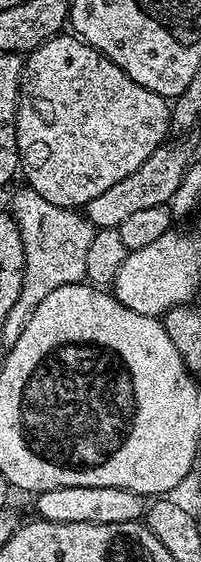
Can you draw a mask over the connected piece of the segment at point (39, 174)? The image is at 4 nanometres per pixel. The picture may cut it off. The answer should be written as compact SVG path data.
M64 36L51 37L50 40L43 41L37 49L33 49L31 53L27 54L24 61L24 72L20 74L20 101L16 105L16 142L20 152L19 172L22 177L24 173L25 179L28 180L25 181L27 188L38 191L38 195L42 195L42 199L50 199L50 203L54 203L58 207L79 210L81 207L86 207L90 203L90 199L102 195L102 191L114 187L114 183L118 183L118 179L126 179L126 175L138 171L138 167L142 167L142 163L146 163L146 159L150 159L152 152L165 144L167 137L164 136L170 133L170 105L165 98L142 87L142 83L134 83L134 79L130 79L130 75L126 75L126 71L122 71L122 67L118 67L110 59L106 59L106 55L102 55L79 37Z

